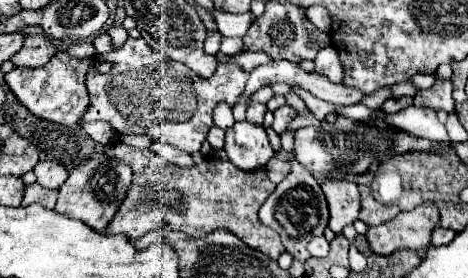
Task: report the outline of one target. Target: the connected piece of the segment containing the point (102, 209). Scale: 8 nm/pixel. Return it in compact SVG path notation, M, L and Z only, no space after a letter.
M93 154L89 160L85 160L81 166L77 166L65 184L59 188L59 200L57 200L57 212L65 214L69 218L85 222L89 228L103 232L103 228L111 222L115 212L119 210L119 200L127 196L127 190L131 186L133 172L127 164L107 158L105 154Z

